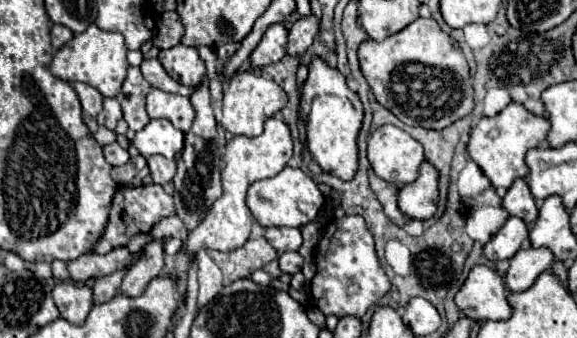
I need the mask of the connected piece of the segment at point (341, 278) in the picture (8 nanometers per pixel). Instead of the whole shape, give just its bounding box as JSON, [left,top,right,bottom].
[309,215,391,319]

